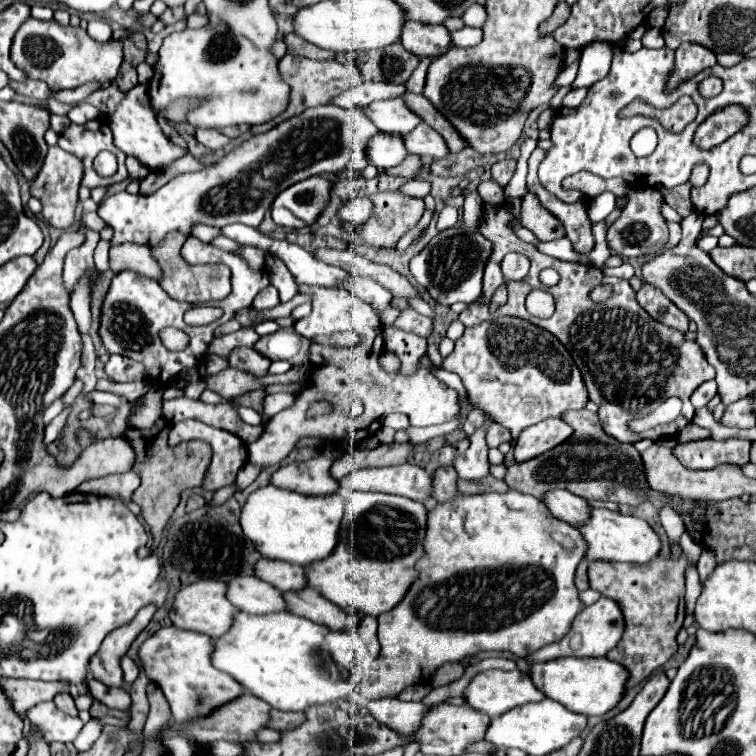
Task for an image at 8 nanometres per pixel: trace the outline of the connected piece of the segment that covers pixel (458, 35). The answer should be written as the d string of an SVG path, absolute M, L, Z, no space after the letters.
M464 26L462 30L452 32L450 36L452 36L452 40L454 40L454 46L468 48L468 46L476 46L476 44L482 40L482 30L480 30L480 28L470 28L470 26Z

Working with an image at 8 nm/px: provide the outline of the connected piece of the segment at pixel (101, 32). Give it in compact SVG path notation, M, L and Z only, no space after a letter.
M90 20L88 22L88 34L98 42L106 42L112 38L112 28L110 28L110 24L106 24L102 20Z

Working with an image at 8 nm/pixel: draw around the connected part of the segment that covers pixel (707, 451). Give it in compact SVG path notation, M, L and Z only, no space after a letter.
M706 438L706 440L678 444L674 448L676 458L682 460L686 468L694 470L708 470L724 462L742 466L748 462L748 452L750 452L750 442L738 438L730 438L724 442Z

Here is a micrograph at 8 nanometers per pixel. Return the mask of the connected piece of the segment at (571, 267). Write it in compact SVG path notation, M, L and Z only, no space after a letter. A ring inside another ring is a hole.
M484 204L484 218L480 224L480 232L490 238L494 244L494 256L490 256L490 264L486 264L486 276L484 276L484 300L490 302L494 292L498 290L500 284L504 284L502 272L500 272L500 256L506 256L508 252L518 252L526 254L530 258L530 272L522 282L508 282L508 302L500 308L496 308L496 316L516 316L522 318L530 324L536 324L550 334L554 334L572 354L574 362L578 364L586 388L590 392L590 400L594 400L600 410L600 422L606 434L614 436L620 442L638 442L642 438L672 438L676 432L680 432L686 424L690 424L690 418L694 416L694 408L688 402L690 392L698 388L702 382L714 378L714 368L708 364L702 348L694 340L686 340L686 334L674 328L664 326L662 322L654 320L640 304L636 302L636 292L624 278L600 278L600 270L584 266L584 264L574 264L574 262L562 262L552 256L540 254L532 244L522 242L520 238L514 236L514 232L508 228L510 214L504 210L504 206L488 206ZM544 268L554 268L560 274L560 282L552 288L544 286L540 282L540 272ZM596 284L612 284L614 294L608 302L604 304L594 304L588 294ZM534 290L546 290L554 296L556 310L552 318L542 320L535 316L530 316L526 312L524 300L526 296ZM678 396L684 402L682 414L678 420L674 420L668 426L656 426L648 432L632 432L628 430L628 424L632 420L644 418L650 412L654 412L656 406L660 406L666 398Z

